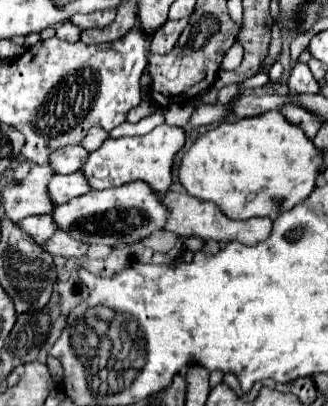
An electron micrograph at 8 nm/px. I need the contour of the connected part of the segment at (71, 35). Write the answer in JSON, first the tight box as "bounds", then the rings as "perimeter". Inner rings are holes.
{"bounds":[56,22,80,42],"perimeter":[[[64,22],[58,26],[56,30],[56,38],[66,40],[66,42],[78,42],[80,38],[80,30],[76,26],[72,26],[72,22]]]}

